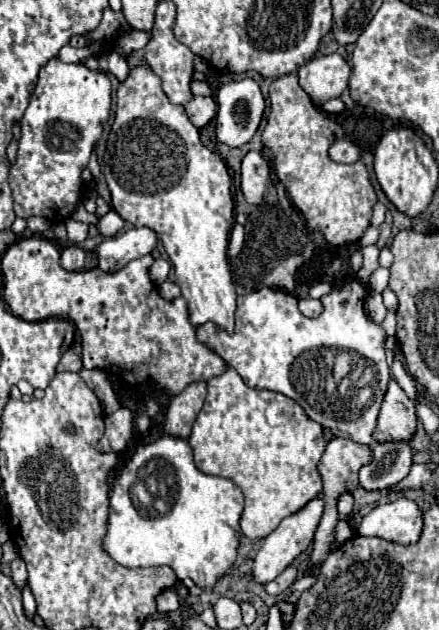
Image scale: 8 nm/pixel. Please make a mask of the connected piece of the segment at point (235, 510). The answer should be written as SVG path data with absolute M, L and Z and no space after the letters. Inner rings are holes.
M163 436L147 446L139 446L129 458L121 474L117 476L111 496L109 496L109 528L105 536L105 550L109 556L127 568L147 568L147 566L171 566L177 578L193 578L201 588L213 588L213 580L219 578L237 556L237 546L241 538L239 516L243 512L243 494L227 478L209 476L197 470L193 462L193 452L187 440L175 436ZM137 480L137 508L133 502L131 488Z

